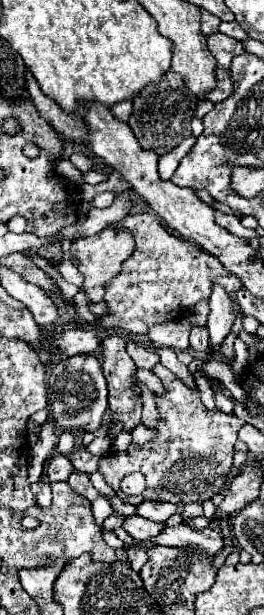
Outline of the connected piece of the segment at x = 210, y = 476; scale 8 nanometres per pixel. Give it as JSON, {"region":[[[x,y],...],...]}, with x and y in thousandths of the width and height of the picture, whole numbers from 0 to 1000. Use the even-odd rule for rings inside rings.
{"region":[[[610,589],[572,605],[610,618],[625,631],[617,644],[587,644],[602,670],[587,693],[595,709],[534,725],[496,722],[473,735],[420,728],[375,748],[375,767],[398,774],[398,784],[436,797],[436,803],[511,823],[542,813],[648,820],[799,813],[860,784],[860,771],[883,761],[883,725],[898,719],[898,702],[936,686],[890,673],[837,670],[830,663],[777,663],[754,634],[693,624],[693,618],[648,608]],[[496,767],[534,767],[557,780],[557,793],[527,807],[473,807],[451,797],[451,784]]]}

